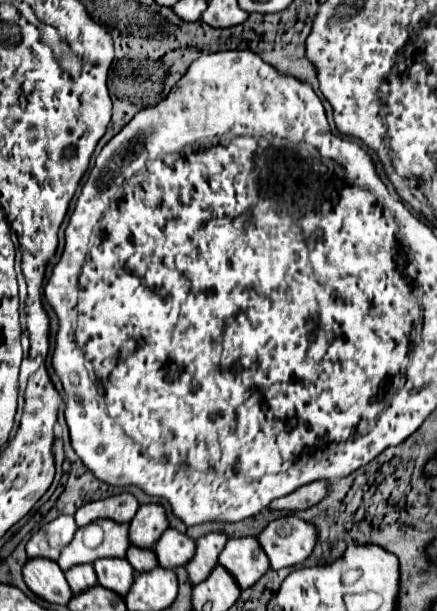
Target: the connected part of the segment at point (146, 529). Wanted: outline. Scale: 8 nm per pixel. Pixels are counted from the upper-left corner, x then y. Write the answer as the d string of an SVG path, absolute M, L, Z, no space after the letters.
M142 504L130 522L130 542L142 548L154 548L156 540L168 528L162 504Z

